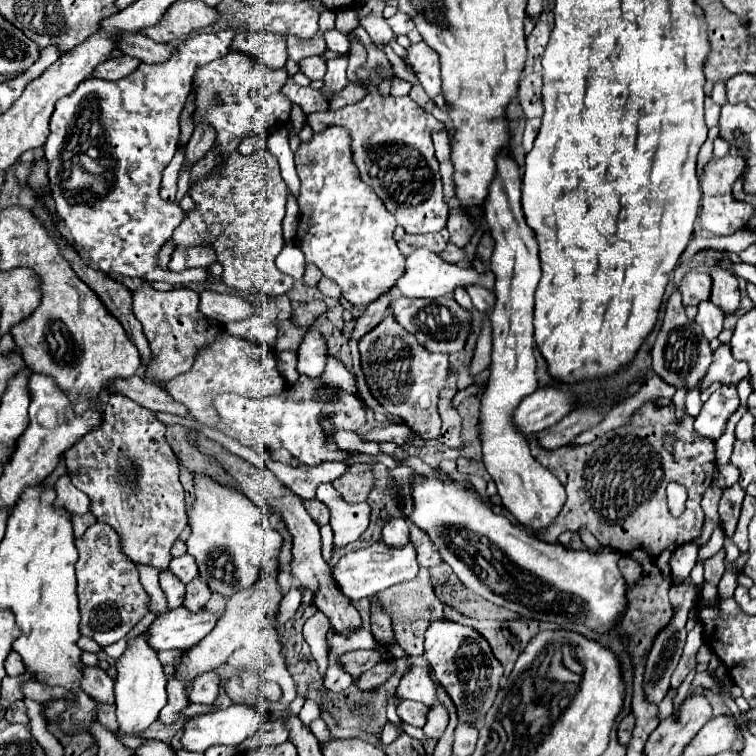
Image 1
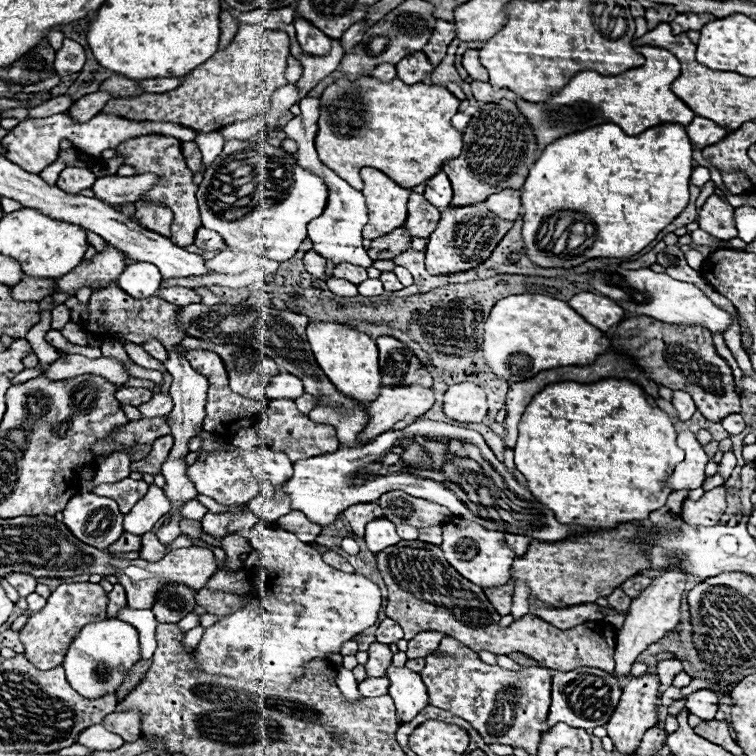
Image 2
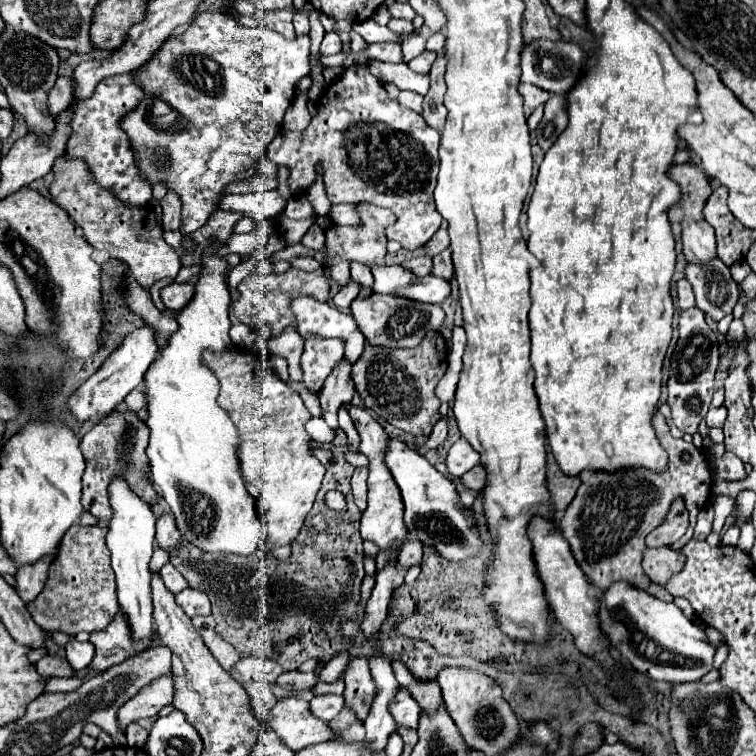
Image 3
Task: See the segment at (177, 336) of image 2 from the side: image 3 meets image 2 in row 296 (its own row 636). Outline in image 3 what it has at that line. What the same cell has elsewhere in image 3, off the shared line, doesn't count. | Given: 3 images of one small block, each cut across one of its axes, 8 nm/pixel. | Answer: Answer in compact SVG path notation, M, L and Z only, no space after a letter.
M118 612L104 630L90 634L90 642L96 646L92 668L102 672L114 664L120 664L120 660L126 660L128 656L148 648L152 642L156 642L156 638L158 636L152 634L146 640L134 640L124 612Z

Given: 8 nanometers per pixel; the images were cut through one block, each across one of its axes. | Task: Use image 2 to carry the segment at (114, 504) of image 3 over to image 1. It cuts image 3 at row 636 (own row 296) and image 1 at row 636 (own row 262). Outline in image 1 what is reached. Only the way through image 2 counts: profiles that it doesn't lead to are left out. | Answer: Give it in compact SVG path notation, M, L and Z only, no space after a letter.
M140 632L128 638L128 646L120 658L116 658L116 680L114 680L114 696L116 696L116 716L118 716L118 732L124 736L138 734L146 730L166 706L166 676L162 662L158 660L158 652L148 644L148 632Z

